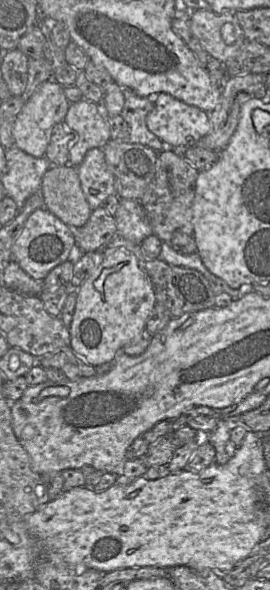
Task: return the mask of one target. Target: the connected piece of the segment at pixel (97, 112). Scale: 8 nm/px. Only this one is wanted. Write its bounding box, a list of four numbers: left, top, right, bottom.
[63,100,111,167]

